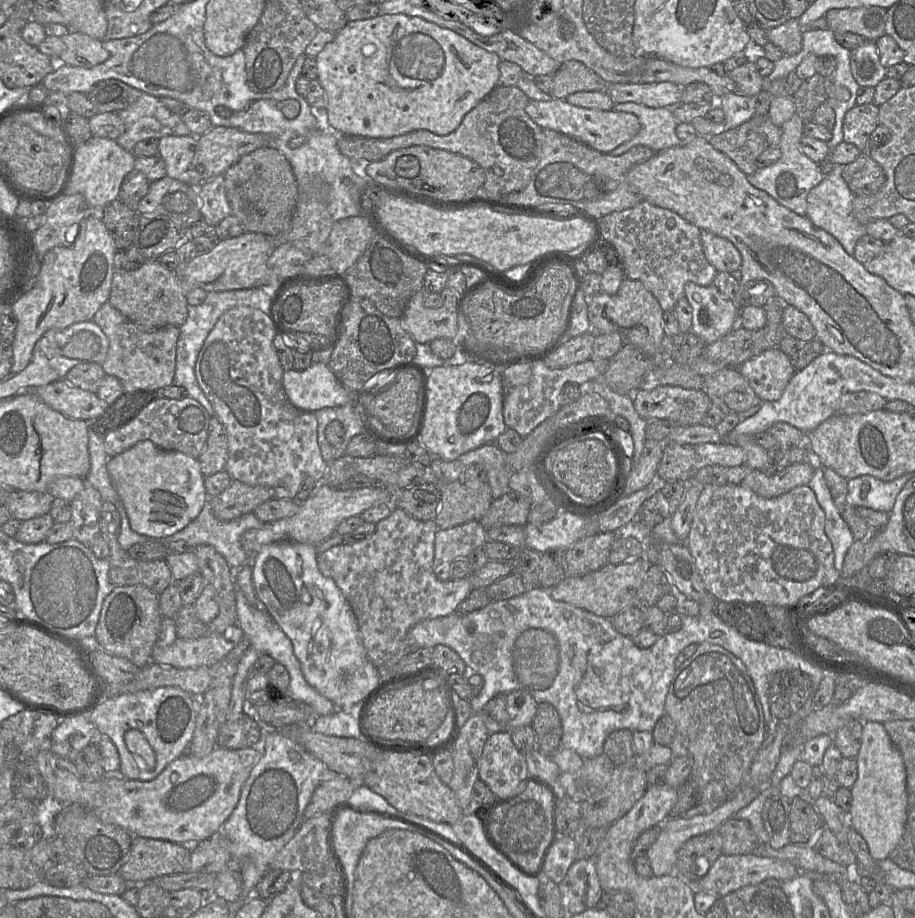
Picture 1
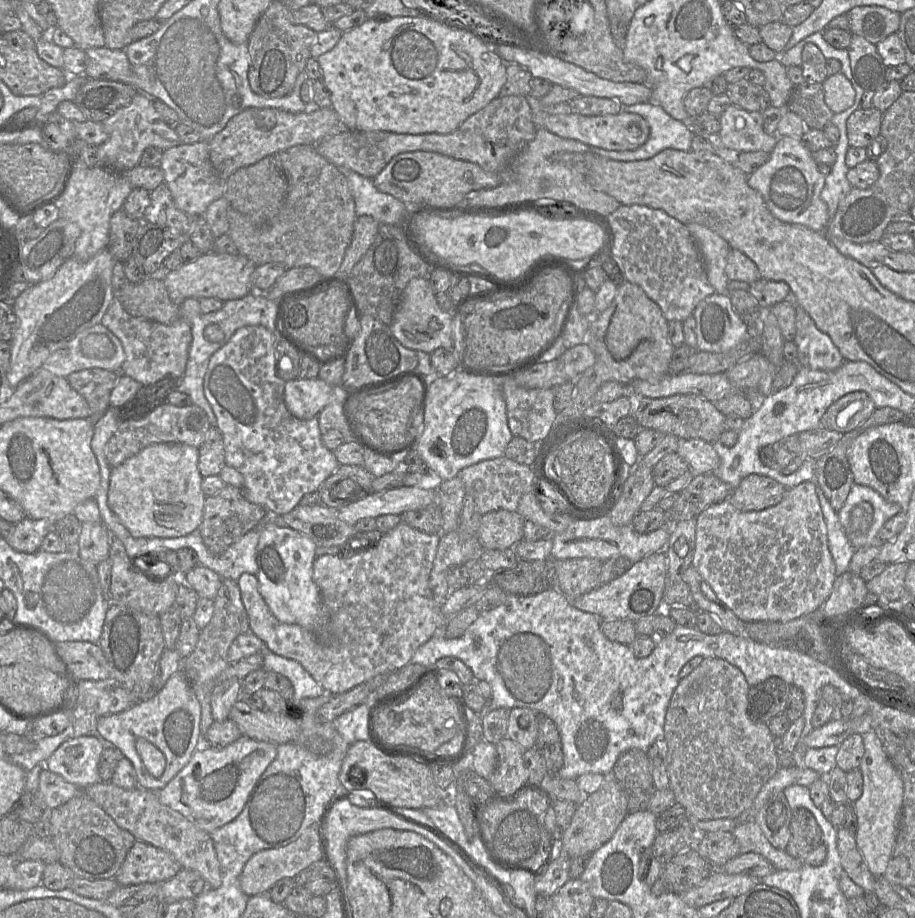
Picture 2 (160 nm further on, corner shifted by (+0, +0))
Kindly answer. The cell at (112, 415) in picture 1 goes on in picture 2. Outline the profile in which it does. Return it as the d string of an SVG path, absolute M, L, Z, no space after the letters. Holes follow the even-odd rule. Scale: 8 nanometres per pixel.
M165 377L142 386L135 396L120 407L121 421L138 420L149 415L157 406L167 402L169 393L176 390L182 378Z

